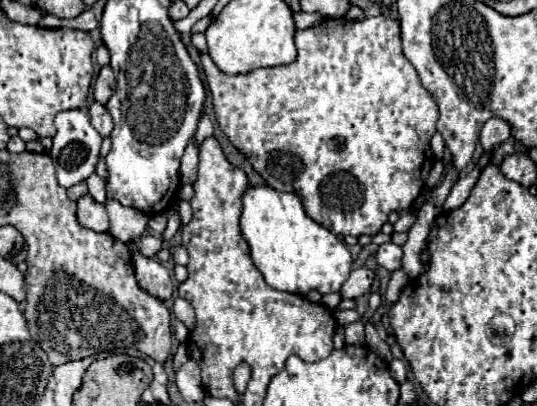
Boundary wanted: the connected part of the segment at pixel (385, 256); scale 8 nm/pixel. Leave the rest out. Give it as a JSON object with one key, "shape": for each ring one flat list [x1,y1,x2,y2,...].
{"shape":[[393,242,381,244,377,250,377,264,387,268,389,272,401,268,401,258,403,258,403,250,401,250,401,246,397,246]]}

